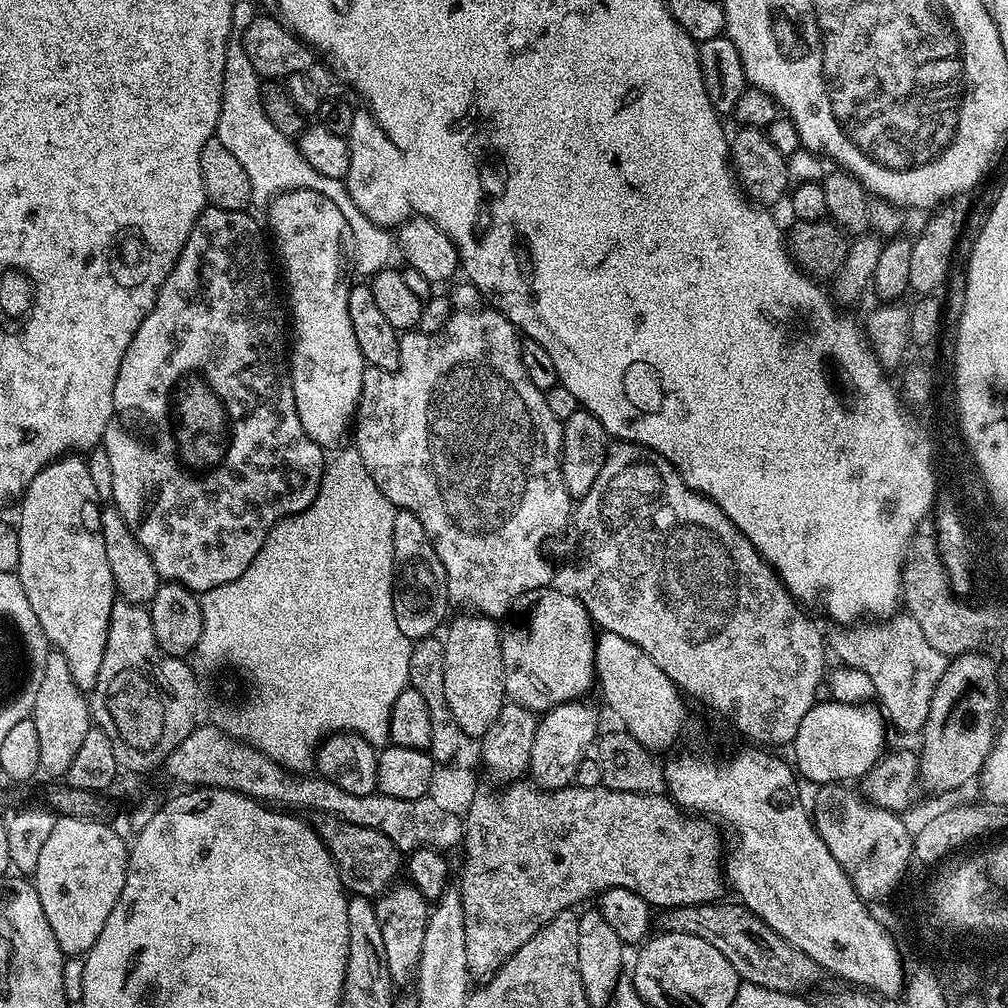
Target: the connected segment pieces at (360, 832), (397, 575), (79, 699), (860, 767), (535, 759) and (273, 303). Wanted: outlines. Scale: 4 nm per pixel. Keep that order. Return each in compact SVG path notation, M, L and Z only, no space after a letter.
M325 812L315 813L310 820L312 828L320 835L328 852L334 858L334 866L340 875L340 881L352 896L379 898L397 883L402 872L402 853L399 848L378 830L366 826L354 826L337 816L328 816Z
M397 510L394 514L394 558L392 563L394 565L392 601L394 602L394 614L398 622L398 630L402 630L402 634L406 634L406 638L413 642L433 635L437 631L436 627L440 623L443 625L449 619L448 579L446 578L446 570L442 566L422 522L418 522L418 518L414 518L414 514L409 512Z
M52 650L48 653L46 670L42 674L42 686L38 686L30 719L38 730L41 769L52 776L67 777L70 762L74 762L77 757L82 741L94 726L94 721L89 697L80 689L78 682L74 682L74 674L70 674L70 662L66 662L61 652Z
M834 699L813 704L790 745L795 771L803 779L805 776L812 786L856 782L864 777L885 751L886 716L879 707L872 706L868 702L843 704Z
M578 700L559 704L539 717L534 734L534 747L530 749L528 763L528 772L536 787L545 790L567 788L575 781L578 766L582 766L582 762L597 743L596 723L599 720L599 714L588 702Z
M208 206L194 222L194 230L190 230L190 238L186 238L186 246L182 246L182 254L178 254L174 270L170 270L166 282L162 282L162 290L158 290L154 310L146 314L134 338L130 338L130 346L126 346L126 354L114 382L114 415L102 441L106 454L110 454L110 471L114 473L111 503L131 524L138 542L142 542L142 548L150 554L150 562L154 562L154 570L158 570L161 581L181 584L197 594L234 582L234 578L242 575L246 566L256 560L258 550L262 550L262 542L266 542L266 534L270 534L272 527L286 517L306 510L306 506L314 502L326 463L325 449L315 444L306 430L302 430L302 422L298 422L290 375L290 348L286 340L284 344L286 308L281 293L280 296L276 293L276 280L272 277L272 264L268 261L270 248L264 245L265 229L262 224L260 229L259 222L248 215L247 211L231 212Z

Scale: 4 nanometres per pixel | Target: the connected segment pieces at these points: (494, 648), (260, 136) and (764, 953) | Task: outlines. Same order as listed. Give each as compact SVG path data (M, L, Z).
M460 614L447 625L444 641L444 681L446 706L454 714L465 737L483 738L494 726L494 718L506 702L504 667L502 666L502 628L493 617L479 614Z
M229 43L222 82L222 106L216 123L215 139L220 140L222 146L226 146L226 150L230 150L234 158L238 158L242 170L246 170L246 178L250 178L252 187L252 198L257 205L267 205L280 193L299 188L309 188L330 198L330 202L334 202L334 206L342 210L342 218L346 218L352 231L352 263L355 271L360 271L364 278L375 276L377 272L393 263L393 233L370 222L370 218L366 218L366 214L362 214L362 210L354 206L344 181L326 178L326 174L318 174L318 170L314 170L314 166L310 166L306 158L302 158L297 141L282 134L282 130L278 130L274 122L266 118L260 93L261 83L262 78L250 64L250 58L246 58L243 43Z
M739 902L724 904L695 904L681 908L669 908L663 913L667 931L694 934L702 942L710 942L714 950L719 950L726 962L734 966L741 981L766 990L804 994L822 977L822 970L806 954L802 954L790 942L786 942L766 922L762 922L749 908Z

